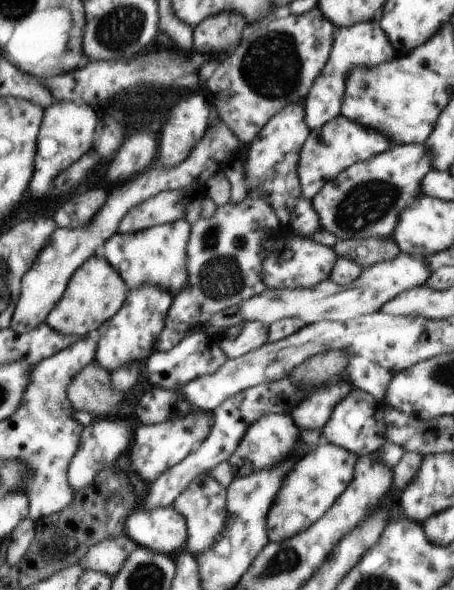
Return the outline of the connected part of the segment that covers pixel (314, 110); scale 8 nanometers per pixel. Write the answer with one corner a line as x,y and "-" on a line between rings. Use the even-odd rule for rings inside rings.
377,21
359,22
346,28
335,28
331,55
303,101
304,119
308,129
310,131
319,130
340,115
346,77
352,68
379,66
380,63
386,63
393,57
395,57
395,49
393,49
388,36
381,31

